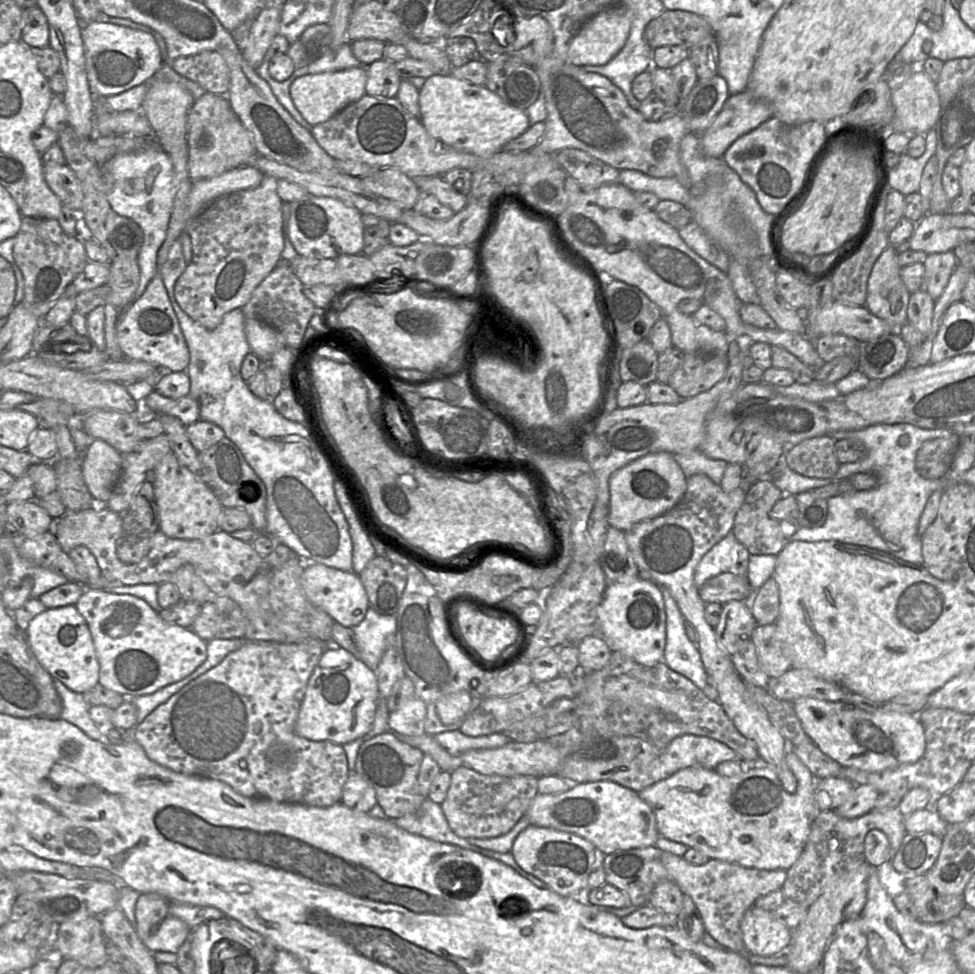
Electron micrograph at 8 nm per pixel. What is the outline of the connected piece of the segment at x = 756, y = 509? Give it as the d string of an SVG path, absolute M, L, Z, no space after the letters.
M748 478L745 486L745 501L735 516L732 532L751 555L778 555L788 539L781 530L780 521L771 517L771 510L784 494L771 480L752 481Z

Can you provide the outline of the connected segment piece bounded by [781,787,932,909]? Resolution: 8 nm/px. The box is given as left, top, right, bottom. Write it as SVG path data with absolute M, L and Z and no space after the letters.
M915 787L905 794L898 807L885 812L872 809L867 814L854 819L840 817L836 811L818 812L803 852L794 865L787 870L787 877L781 889L785 898L809 909L829 883L865 862L864 839L871 830L879 830L886 835L890 843L892 859L907 834L905 820L913 812L925 809L931 798L927 789Z

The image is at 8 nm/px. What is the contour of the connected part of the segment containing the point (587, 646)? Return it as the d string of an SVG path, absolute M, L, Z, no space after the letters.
M601 635L588 636L577 643L579 672L591 673L602 669L612 655L611 646Z

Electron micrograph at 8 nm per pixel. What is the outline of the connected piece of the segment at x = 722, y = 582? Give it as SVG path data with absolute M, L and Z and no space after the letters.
M724 572L710 578L698 589L698 594L705 604L717 602L724 605L732 600L750 601L753 590L747 577Z

